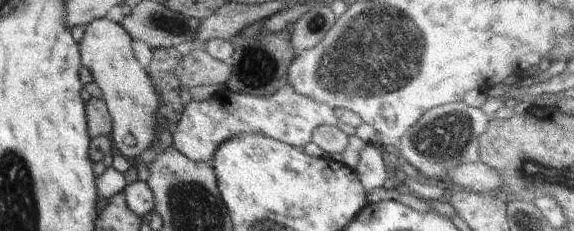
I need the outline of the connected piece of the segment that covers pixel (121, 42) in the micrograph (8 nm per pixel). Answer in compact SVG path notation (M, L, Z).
M101 18L85 27L85 36L80 43L81 65L91 72L94 82L103 93L106 109L111 117L111 139L116 151L133 162L158 141L159 93L148 71L134 55L134 40L121 25Z

